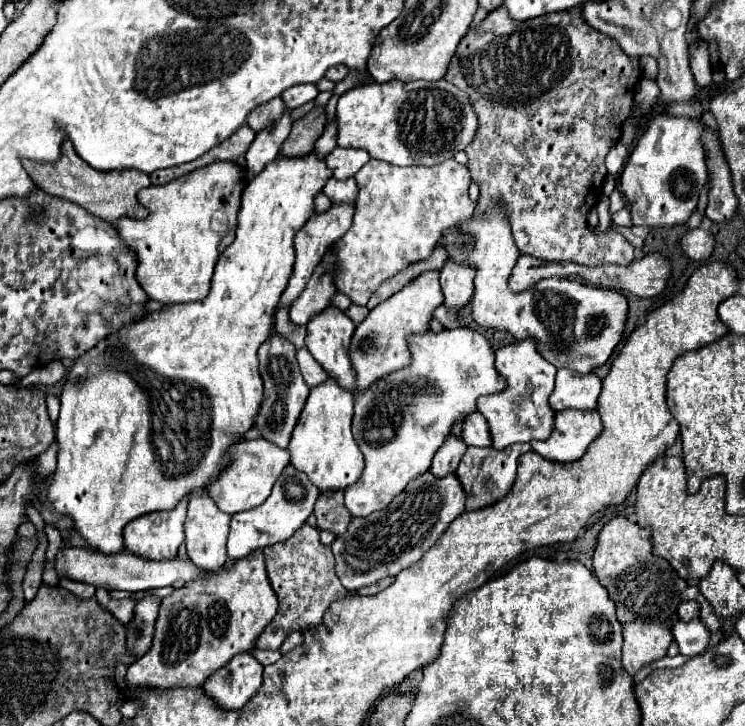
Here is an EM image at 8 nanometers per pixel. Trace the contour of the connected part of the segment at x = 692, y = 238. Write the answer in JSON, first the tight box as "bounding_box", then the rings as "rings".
{"bounding_box":[680,227,714,261],"rings":[[[706,227],[690,229],[680,239],[680,249],[690,259],[694,259],[694,255],[696,255],[698,261],[708,259],[710,253],[712,253],[712,247],[714,247],[714,235]]]}

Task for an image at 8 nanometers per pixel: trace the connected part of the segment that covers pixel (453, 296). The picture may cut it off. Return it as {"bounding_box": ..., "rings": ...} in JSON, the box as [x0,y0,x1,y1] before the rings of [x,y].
{"bounding_box":[440,259,476,307],"rings":[[[452,259],[444,263],[440,285],[446,307],[462,307],[464,303],[470,303],[474,295],[474,275],[476,269],[468,267],[468,263],[452,263]]]}

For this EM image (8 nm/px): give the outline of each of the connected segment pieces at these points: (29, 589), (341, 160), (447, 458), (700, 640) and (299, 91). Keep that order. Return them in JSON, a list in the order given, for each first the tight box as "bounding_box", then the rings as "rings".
[{"bounding_box":[22,541,48,601],"rings":[[[40,541],[40,545],[36,547],[36,551],[32,555],[32,561],[28,563],[28,571],[26,571],[26,577],[24,577],[24,583],[22,583],[26,601],[32,601],[34,595],[38,593],[38,589],[40,589],[40,583],[42,583],[42,563],[44,563],[46,545],[48,545],[46,541]]]},{"bounding_box":[326,147,370,179],"rings":[[[336,147],[336,149],[332,149],[332,153],[326,155],[326,165],[332,171],[334,179],[354,177],[368,161],[370,161],[370,155],[360,149],[352,151],[352,149]]]},{"bounding_box":[430,435,466,477],"rings":[[[448,435],[448,439],[440,445],[440,451],[436,451],[430,471],[436,477],[444,477],[448,473],[454,473],[464,451],[466,451],[466,443],[456,435]]]},{"bounding_box":[672,619,710,657],"rings":[[[700,619],[688,621],[688,623],[678,621],[672,627],[672,635],[680,647],[680,653],[686,657],[696,657],[708,649],[710,631],[706,629],[706,625]]]},{"bounding_box":[280,85,318,109],"rings":[[[298,85],[298,87],[290,87],[288,91],[284,91],[280,97],[284,99],[288,109],[296,109],[304,103],[310,103],[318,97],[318,87],[316,85]]]}]

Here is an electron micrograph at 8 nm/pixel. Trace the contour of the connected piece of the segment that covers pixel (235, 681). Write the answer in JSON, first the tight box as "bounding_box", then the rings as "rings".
{"bounding_box":[202,655,262,709],"rings":[[[236,655],[236,659],[230,659],[228,667],[214,671],[202,687],[220,709],[240,709],[260,689],[262,669],[254,655]]]}

